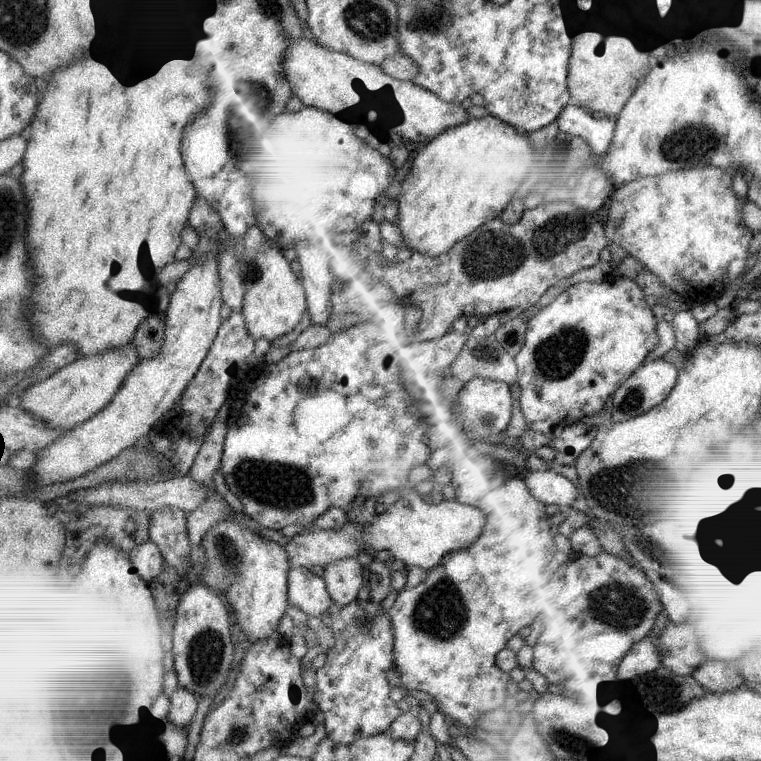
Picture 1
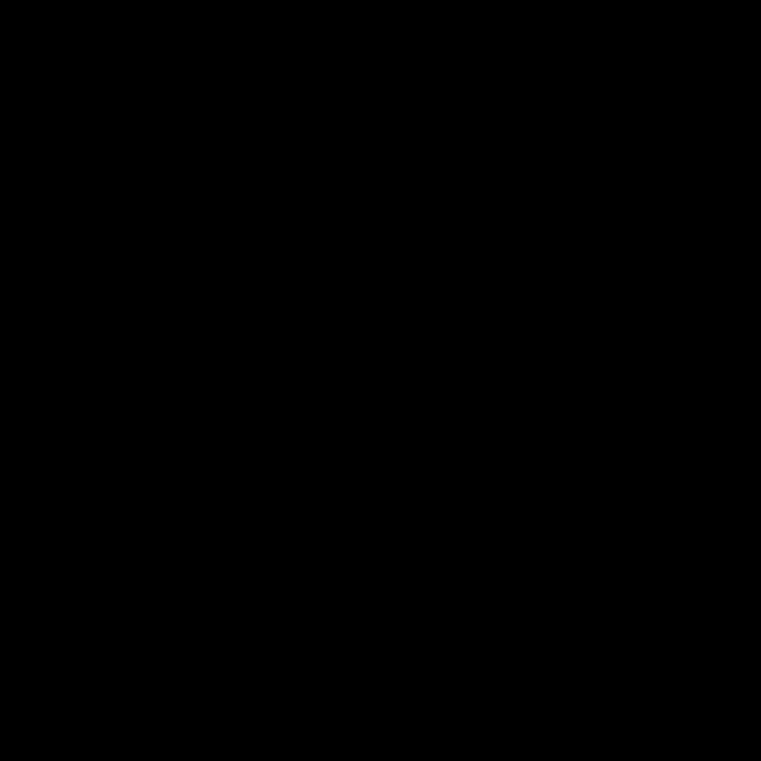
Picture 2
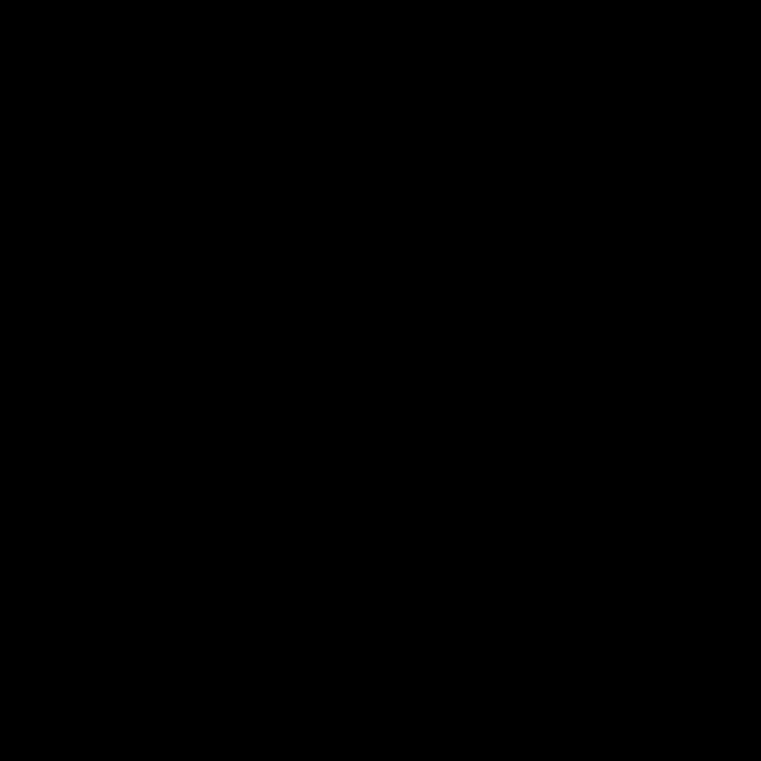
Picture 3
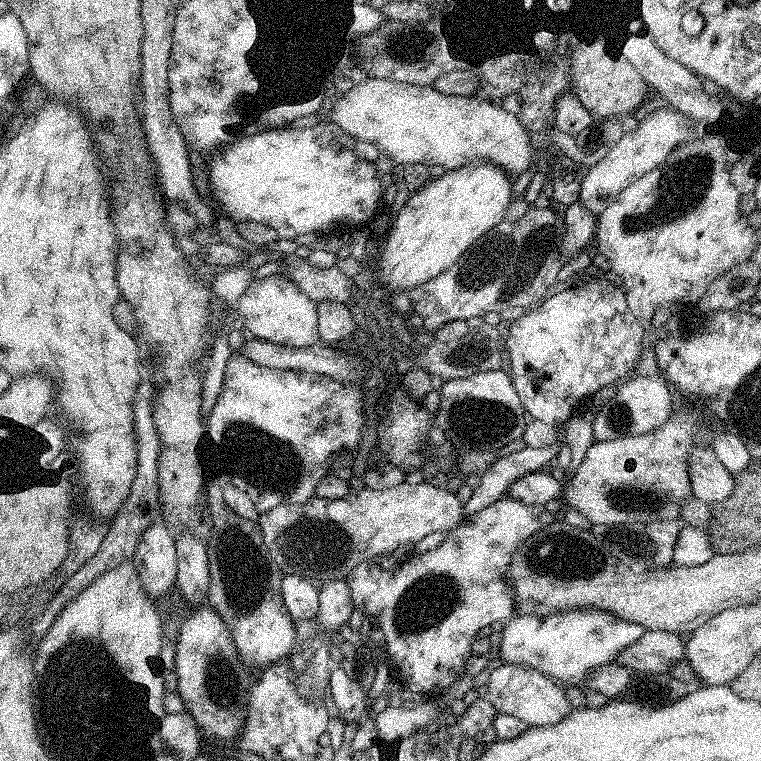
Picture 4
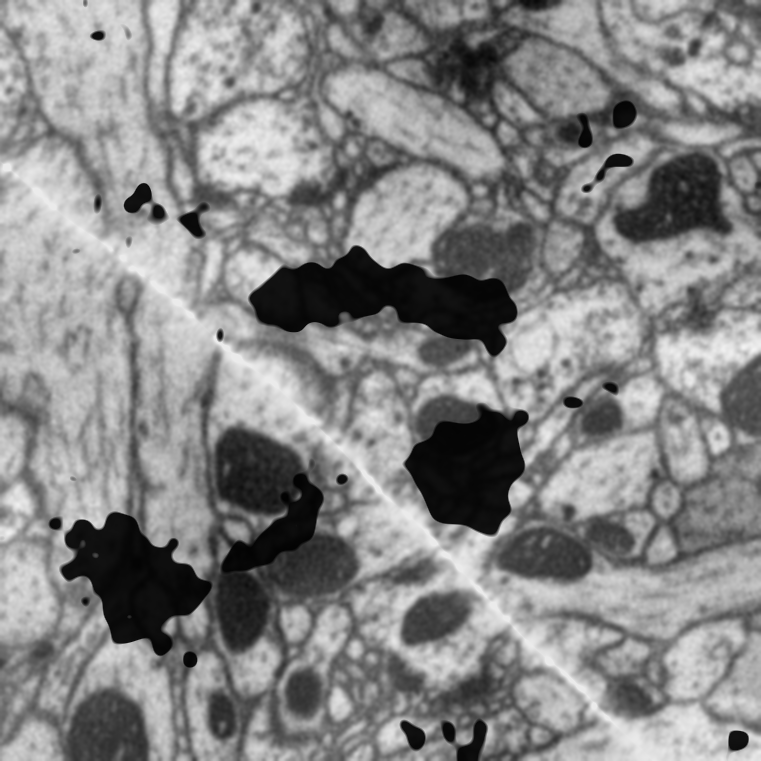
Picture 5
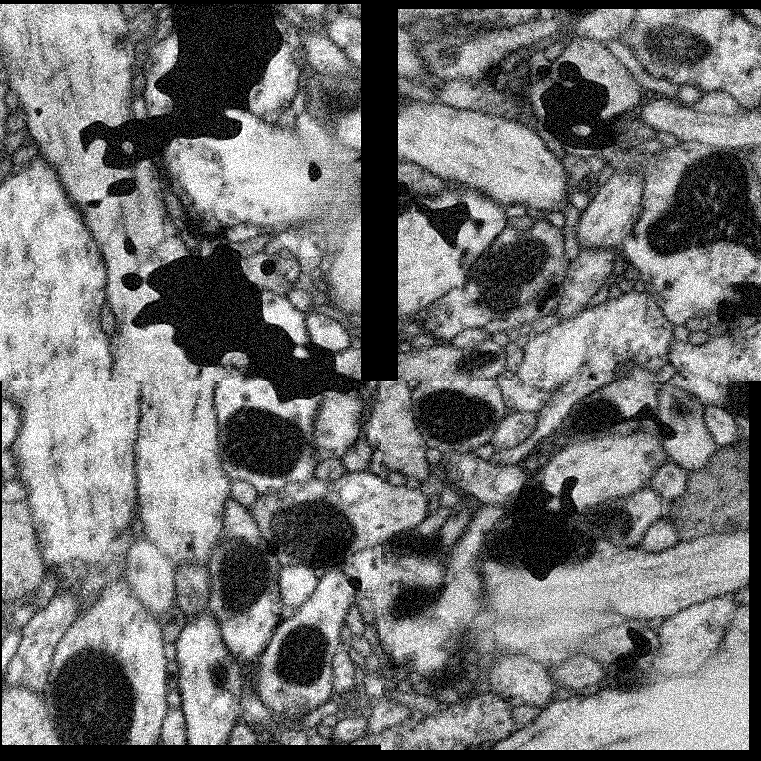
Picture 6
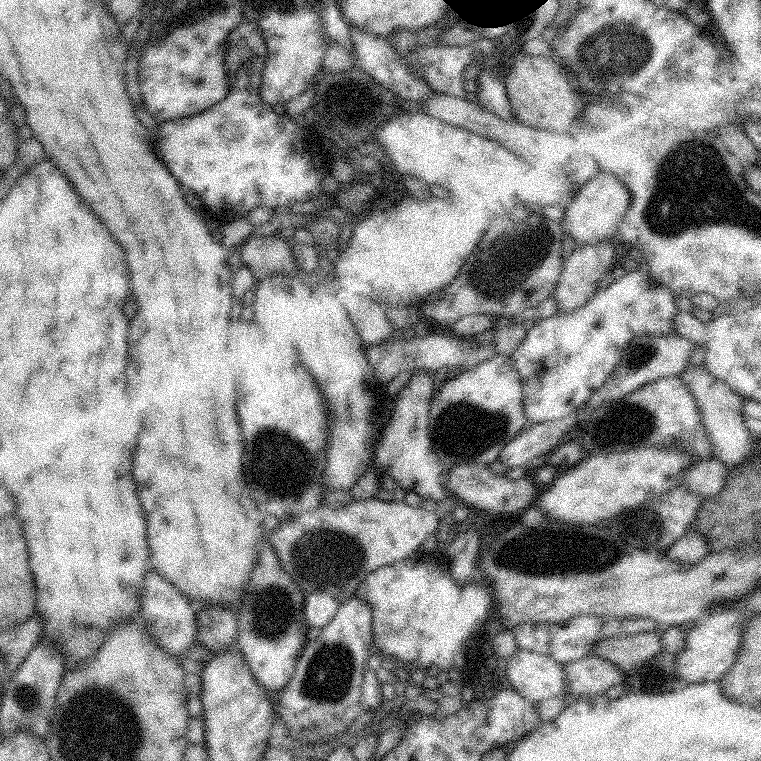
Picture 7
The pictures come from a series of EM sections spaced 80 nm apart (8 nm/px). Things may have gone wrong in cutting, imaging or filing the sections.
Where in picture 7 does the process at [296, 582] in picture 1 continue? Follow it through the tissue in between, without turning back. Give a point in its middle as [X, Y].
[322, 609]

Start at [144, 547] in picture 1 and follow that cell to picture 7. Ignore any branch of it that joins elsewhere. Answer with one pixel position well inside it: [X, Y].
[171, 616]

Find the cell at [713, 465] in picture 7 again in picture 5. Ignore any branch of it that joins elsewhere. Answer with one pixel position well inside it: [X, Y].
[668, 500]

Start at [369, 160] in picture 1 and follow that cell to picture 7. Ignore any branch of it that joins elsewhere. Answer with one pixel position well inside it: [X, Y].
[242, 156]

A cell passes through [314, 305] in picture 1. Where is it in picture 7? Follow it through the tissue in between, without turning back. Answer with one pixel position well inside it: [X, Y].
[371, 320]

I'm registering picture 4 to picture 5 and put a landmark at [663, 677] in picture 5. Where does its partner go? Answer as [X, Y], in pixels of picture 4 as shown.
[681, 667]

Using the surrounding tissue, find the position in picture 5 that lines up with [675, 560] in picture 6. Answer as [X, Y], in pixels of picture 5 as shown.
[672, 579]

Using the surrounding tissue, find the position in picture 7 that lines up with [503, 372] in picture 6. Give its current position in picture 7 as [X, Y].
[500, 360]

